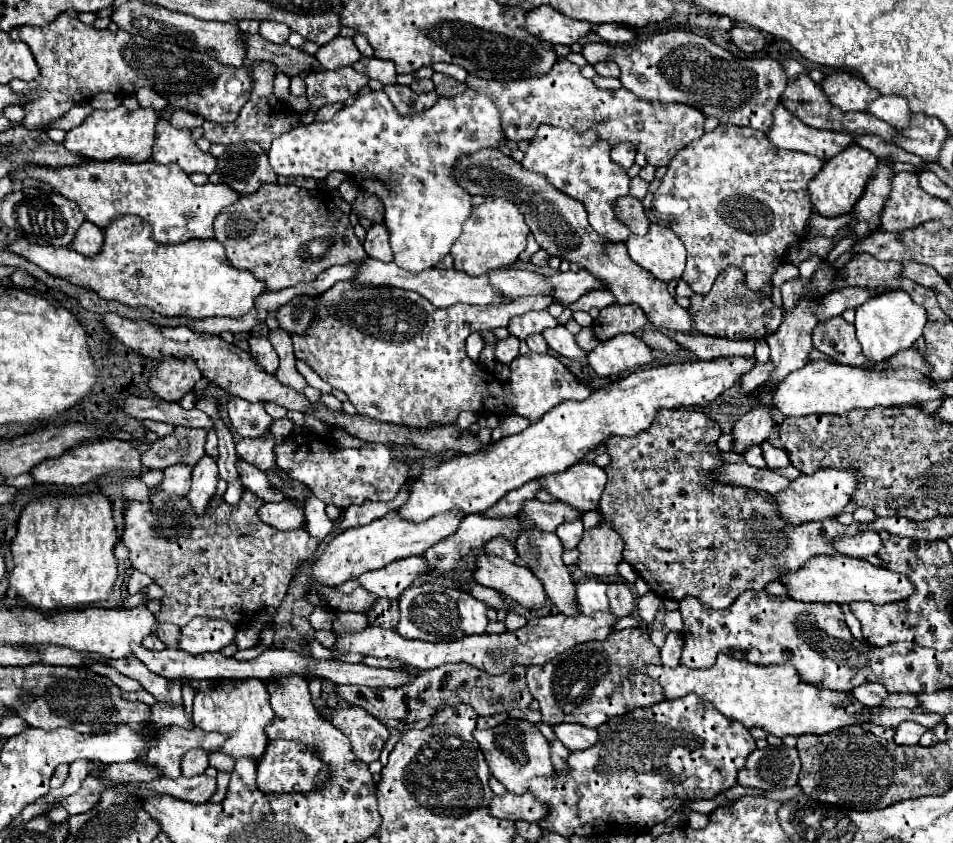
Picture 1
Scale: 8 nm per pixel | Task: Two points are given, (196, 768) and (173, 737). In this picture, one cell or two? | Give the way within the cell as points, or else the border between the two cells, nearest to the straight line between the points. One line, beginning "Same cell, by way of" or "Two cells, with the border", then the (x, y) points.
Two cells, with the border (181, 775), (182, 760), (190, 750), (203, 749), (203, 751), (206, 752), (206, 754), (208, 755)

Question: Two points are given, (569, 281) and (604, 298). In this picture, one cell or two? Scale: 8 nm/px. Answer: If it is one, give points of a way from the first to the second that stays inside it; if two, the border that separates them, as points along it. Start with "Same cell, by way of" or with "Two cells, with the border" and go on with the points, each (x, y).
Two cells, with the border (562, 302), (564, 304), (571, 304), (572, 302), (576, 302), (576, 300), (579, 300), (584, 294), (589, 294), (590, 292), (607, 289)

